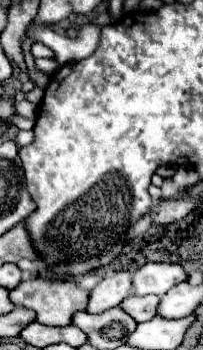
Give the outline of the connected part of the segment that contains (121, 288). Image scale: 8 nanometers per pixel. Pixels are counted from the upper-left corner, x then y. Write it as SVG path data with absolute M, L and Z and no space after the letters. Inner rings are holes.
M130 271L112 273L112 275L104 277L104 281L98 283L90 291L88 313L104 313L104 311L120 305L120 301L124 301L124 297L128 297L130 293L132 293Z

